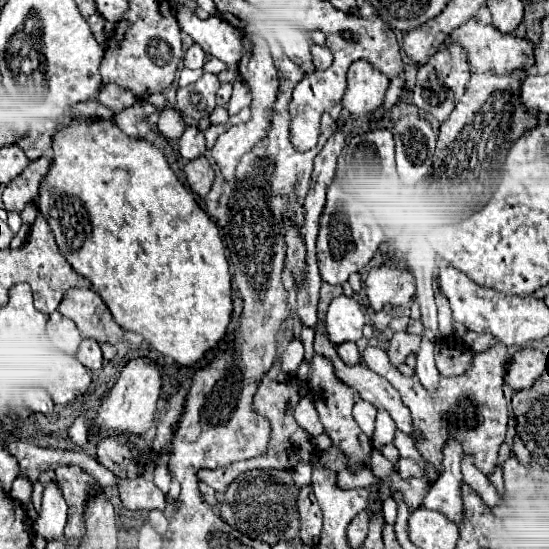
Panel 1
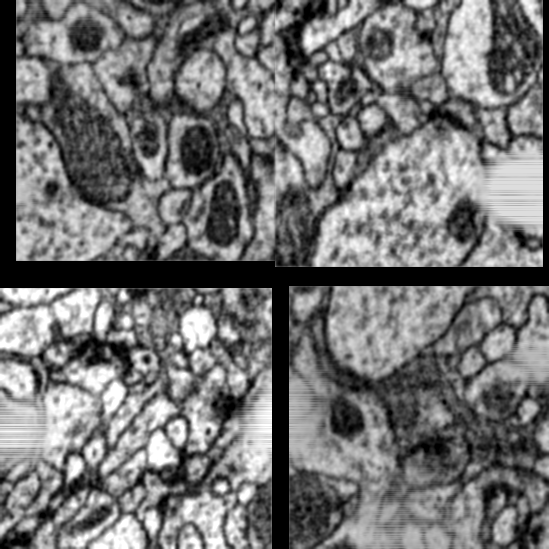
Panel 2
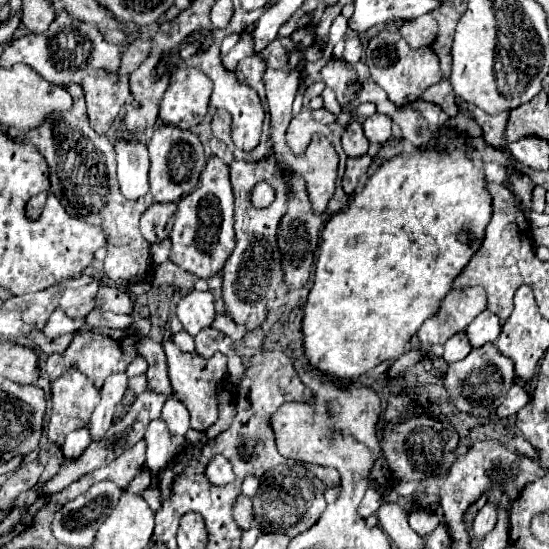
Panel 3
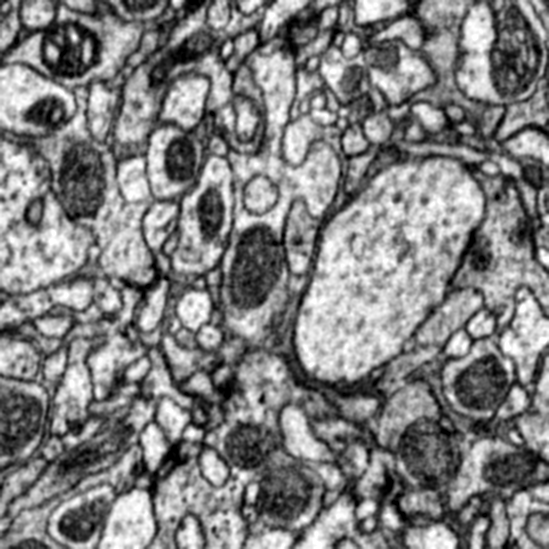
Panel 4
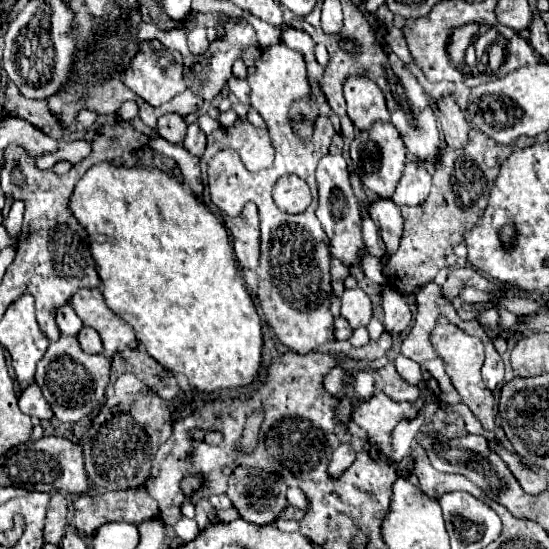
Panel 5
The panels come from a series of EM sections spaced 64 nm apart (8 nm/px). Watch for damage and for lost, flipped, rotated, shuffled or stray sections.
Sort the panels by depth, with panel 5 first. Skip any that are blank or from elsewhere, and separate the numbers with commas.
5, 4, 3, 2, 1

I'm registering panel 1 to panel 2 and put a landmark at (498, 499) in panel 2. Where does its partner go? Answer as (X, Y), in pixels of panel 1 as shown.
(64, 488)

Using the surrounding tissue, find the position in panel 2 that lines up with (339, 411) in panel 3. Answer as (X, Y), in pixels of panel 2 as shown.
(353, 422)

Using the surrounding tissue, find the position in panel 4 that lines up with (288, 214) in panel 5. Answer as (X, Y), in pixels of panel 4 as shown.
(260, 214)

